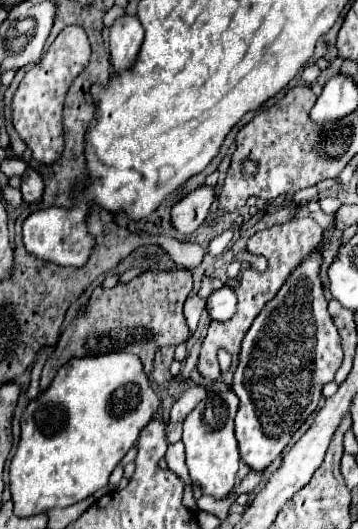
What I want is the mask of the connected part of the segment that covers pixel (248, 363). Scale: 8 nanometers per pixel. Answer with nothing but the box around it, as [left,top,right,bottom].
[230,250,342,470]

